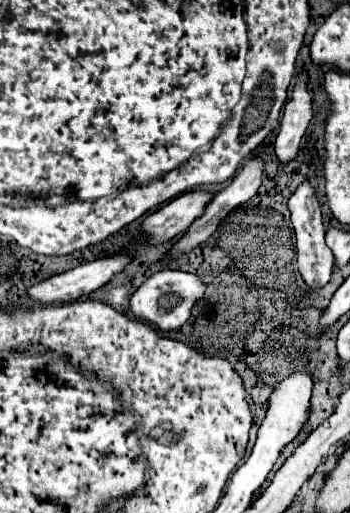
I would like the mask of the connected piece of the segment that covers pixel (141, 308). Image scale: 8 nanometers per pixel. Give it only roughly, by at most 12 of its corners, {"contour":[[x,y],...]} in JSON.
{"contour":[[152,274],[130,298],[138,318],[178,330],[204,300],[200,276]]}

